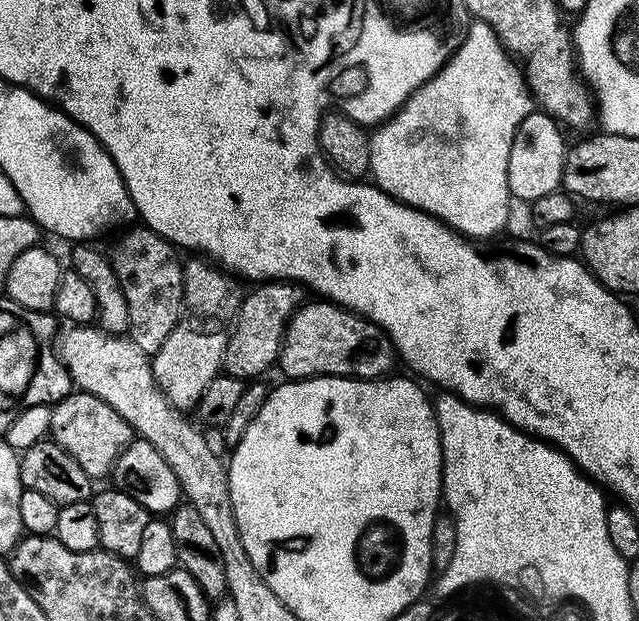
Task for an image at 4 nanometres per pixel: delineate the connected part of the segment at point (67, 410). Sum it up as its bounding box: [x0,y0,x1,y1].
[49,390,132,482]

